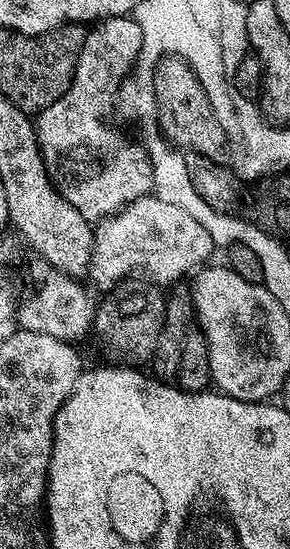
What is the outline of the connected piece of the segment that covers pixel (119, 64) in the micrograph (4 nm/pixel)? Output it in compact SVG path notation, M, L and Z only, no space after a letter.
M132 16L109 17L106 21L96 22L85 34L85 42L75 63L71 87L67 87L67 91L59 99L55 99L51 107L42 109L35 121L37 146L41 149L41 159L45 162L45 172L53 182L53 188L90 223L109 217L119 212L123 206L154 192L154 162L150 154L145 154L143 146L124 137L108 121L113 113L113 104L117 101L117 88L120 87L121 80L130 76L135 62L141 57L142 41L141 28Z

